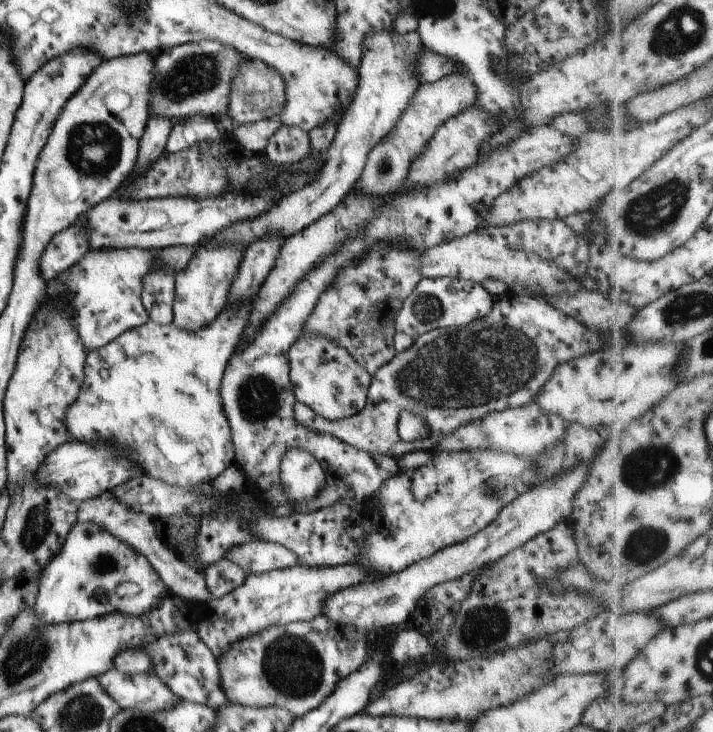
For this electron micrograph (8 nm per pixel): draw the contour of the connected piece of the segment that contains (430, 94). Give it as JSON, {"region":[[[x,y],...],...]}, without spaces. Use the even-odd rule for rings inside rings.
{"region":[[[467,72],[440,76],[433,84],[421,83],[418,86],[397,126],[392,127],[367,153],[364,167],[351,191],[357,188],[367,194],[387,194],[395,192],[401,186],[403,178],[407,176],[407,166],[411,164],[411,158],[421,152],[421,146],[427,142],[427,138],[431,138],[433,130],[463,108],[474,106],[475,87],[466,74]]]}

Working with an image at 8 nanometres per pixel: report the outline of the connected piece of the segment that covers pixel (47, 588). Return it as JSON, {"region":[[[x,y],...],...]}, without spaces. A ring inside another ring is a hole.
{"region":[[[81,523],[69,529],[60,551],[38,574],[32,611],[43,624],[75,622],[109,612],[140,615],[146,613],[147,608],[156,607],[165,590],[163,582],[143,556],[135,554],[127,544],[115,540],[106,530]],[[119,584],[135,584],[139,590],[135,594],[117,596],[115,588]]]}

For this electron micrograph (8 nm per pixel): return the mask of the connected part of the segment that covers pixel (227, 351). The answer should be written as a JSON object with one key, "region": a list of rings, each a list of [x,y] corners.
{"region":[[[251,297],[250,300],[247,303],[240,303],[239,305],[232,305],[231,307],[225,306],[223,309],[220,310],[220,313],[215,317],[215,320],[212,320],[208,325],[205,325],[203,328],[197,329],[196,331],[186,331],[180,328],[177,328],[176,326],[173,326],[173,323],[165,326],[165,325],[153,325],[151,321],[147,321],[146,323],[143,323],[141,326],[138,326],[137,328],[122,332],[117,338],[114,338],[111,342],[108,342],[105,346],[102,346],[101,348],[98,348],[97,350],[87,351],[85,362],[83,365],[83,380],[81,381],[81,386],[79,387],[77,398],[69,406],[67,406],[66,411],[64,412],[65,418],[64,418],[64,427],[65,427],[65,434],[66,434],[66,440],[67,442],[75,441],[76,443],[85,443],[86,445],[94,445],[95,443],[98,443],[99,441],[102,441],[103,443],[108,443],[109,445],[112,445],[114,447],[114,450],[118,455],[122,455],[123,457],[127,458],[129,461],[132,462],[132,464],[137,468],[140,469],[143,472],[143,475],[152,478],[160,480],[161,482],[164,482],[168,485],[177,485],[178,487],[193,487],[197,486],[199,483],[205,483],[209,482],[212,479],[214,479],[220,472],[223,472],[223,470],[226,469],[226,467],[233,466],[236,461],[234,458],[234,450],[232,447],[232,440],[230,437],[230,428],[228,427],[227,419],[225,418],[224,412],[223,412],[223,405],[221,402],[220,397],[220,382],[221,377],[224,371],[225,366],[227,366],[228,358],[234,353],[234,349],[236,348],[239,340],[240,340],[240,334],[242,333],[242,330],[245,328],[245,325],[248,321],[248,314],[249,314],[249,306],[243,306],[243,304],[251,304]]]}

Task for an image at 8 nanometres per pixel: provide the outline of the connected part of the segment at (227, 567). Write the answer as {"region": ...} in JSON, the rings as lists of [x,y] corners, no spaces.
{"region":[[[225,557],[209,565],[202,573],[210,598],[231,592],[243,584],[245,578],[244,570]]]}

